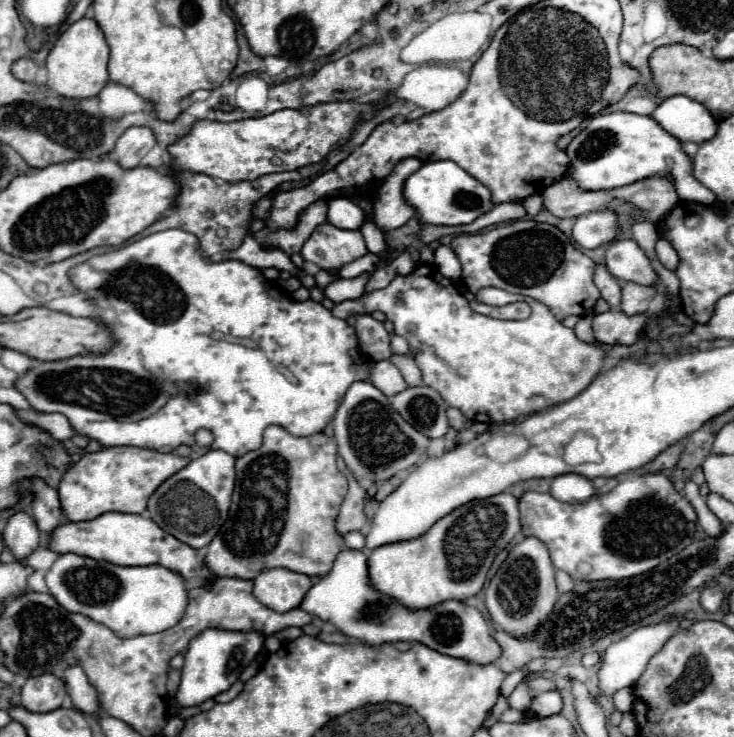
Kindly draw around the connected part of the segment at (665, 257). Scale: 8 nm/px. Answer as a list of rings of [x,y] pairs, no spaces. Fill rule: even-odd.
[[[658,235],[658,241],[656,241],[656,255],[658,255],[660,263],[666,269],[670,269],[670,271],[676,269],[676,265],[678,265],[678,253],[676,253],[676,249],[662,235]]]

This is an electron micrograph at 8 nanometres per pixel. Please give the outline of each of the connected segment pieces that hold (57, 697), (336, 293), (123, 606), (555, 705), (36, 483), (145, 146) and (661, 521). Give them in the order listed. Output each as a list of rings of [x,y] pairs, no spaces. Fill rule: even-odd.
[[[42,673],[30,677],[22,687],[20,705],[26,705],[30,711],[44,713],[46,709],[58,709],[66,697],[66,685],[52,673]]]
[[[362,273],[354,279],[336,279],[324,289],[324,295],[335,304],[347,299],[357,299],[364,293],[366,277],[370,277],[370,273]]]
[[[74,553],[60,555],[50,571],[46,583],[54,599],[70,609],[82,613],[118,633],[118,637],[136,637],[142,633],[160,633],[174,627],[188,605],[188,589],[182,575],[162,567],[120,567],[108,561],[96,561]]]
[[[546,691],[534,697],[532,705],[530,705],[530,715],[536,717],[548,717],[548,715],[556,715],[562,709],[562,697],[558,691]]]
[[[32,479],[32,493],[34,493],[32,515],[34,515],[36,525],[38,525],[38,529],[42,533],[50,533],[60,523],[66,521],[62,517],[62,509],[60,509],[60,501],[58,501],[58,491],[54,487],[46,485],[46,481],[42,481],[42,479]]]
[[[130,127],[114,147],[114,153],[118,157],[118,163],[124,169],[136,167],[140,159],[156,145],[154,131],[150,127]]]
[[[628,473],[616,489],[606,495],[596,495],[584,503],[562,503],[550,493],[526,491],[520,499],[520,523],[522,535],[534,535],[540,541],[546,541],[556,569],[566,571],[574,581],[600,581],[634,577],[678,555],[692,543],[698,517],[690,501],[676,491],[670,479],[662,473]]]

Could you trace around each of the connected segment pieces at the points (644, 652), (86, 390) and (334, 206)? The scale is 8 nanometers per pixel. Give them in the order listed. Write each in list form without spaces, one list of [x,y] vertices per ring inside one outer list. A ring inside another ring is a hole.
[[[672,619],[672,621],[666,621],[666,623],[640,627],[640,629],[636,629],[634,633],[626,635],[622,641],[612,643],[612,645],[606,649],[602,667],[600,667],[600,671],[598,671],[598,679],[600,679],[598,687],[600,687],[604,693],[608,693],[608,695],[616,693],[618,689],[632,687],[632,685],[640,679],[640,675],[644,673],[648,661],[664,647],[664,643],[676,633],[676,629],[678,629],[678,621]]]
[[[182,229],[158,231],[158,233],[152,233],[148,237],[142,237],[142,239],[138,239],[134,243],[130,243],[130,245],[124,245],[120,249],[114,249],[110,253],[94,255],[88,261],[72,267],[68,271],[68,277],[70,277],[72,285],[88,301],[92,301],[100,309],[100,315],[94,317],[94,321],[98,321],[100,325],[104,325],[110,331],[110,335],[114,337],[112,339],[114,343],[112,343],[112,347],[110,347],[108,353],[100,353],[100,355],[82,353],[82,355],[74,355],[74,357],[68,357],[68,359],[62,359],[62,361],[40,363],[40,365],[28,369],[24,375],[20,375],[18,381],[14,383],[14,387],[28,399],[28,403],[30,403],[30,407],[34,411],[40,411],[40,413],[62,413],[62,415],[66,415],[76,434],[88,437],[88,439],[94,439],[102,447],[136,445],[136,447],[146,447],[146,449],[154,449],[154,451],[160,451],[160,453],[172,453],[180,445],[190,445],[198,453],[206,453],[208,450],[219,449],[230,453],[230,455],[234,455],[234,457],[242,457],[248,451],[254,451],[254,449],[258,449],[262,445],[262,433],[264,433],[264,429],[268,425],[280,425],[288,433],[292,433],[294,437],[308,437],[308,435],[322,433],[324,427],[332,421],[332,417],[334,417],[338,405],[342,403],[348,387],[354,381],[370,381],[370,373],[372,373],[374,361],[362,357],[354,327],[346,319],[334,317],[332,311],[326,309],[322,303],[316,303],[312,299],[308,299],[308,301],[292,301],[292,299],[288,299],[288,295],[282,295],[278,289],[274,289],[262,277],[262,273],[256,267],[250,267],[250,265],[246,265],[242,261],[234,261],[234,259],[220,261],[220,263],[214,263],[214,261],[206,259],[204,253],[202,253],[202,249],[200,249],[200,243],[197,237],[188,237],[188,235],[192,235],[192,233],[182,231]],[[198,429],[208,429],[214,435],[214,441],[212,441],[210,447],[198,447],[196,445],[194,435],[196,435]]]
[[[334,197],[334,199],[330,199],[326,217],[328,217],[328,221],[334,227],[348,229],[348,231],[358,231],[364,225],[364,221],[366,221],[364,209],[360,209],[348,197]]]

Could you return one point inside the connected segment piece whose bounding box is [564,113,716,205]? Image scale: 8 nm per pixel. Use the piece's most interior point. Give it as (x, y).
(616, 149)

